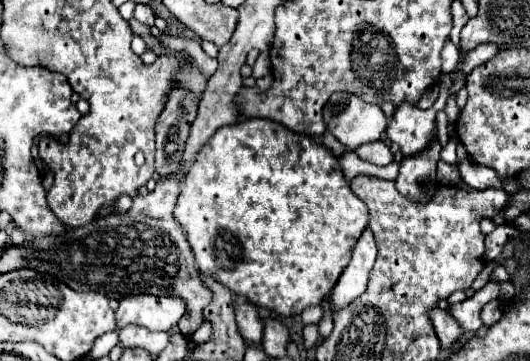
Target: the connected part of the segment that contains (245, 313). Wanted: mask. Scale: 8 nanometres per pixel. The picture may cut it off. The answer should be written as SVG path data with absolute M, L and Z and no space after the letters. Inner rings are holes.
M238 297L236 299L236 319L238 319L238 331L244 337L246 345L260 343L262 341L262 319L258 309L248 301Z

